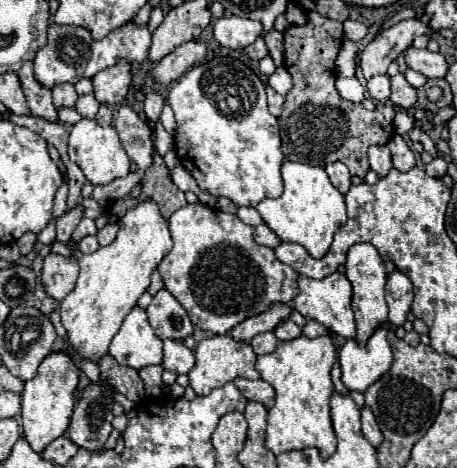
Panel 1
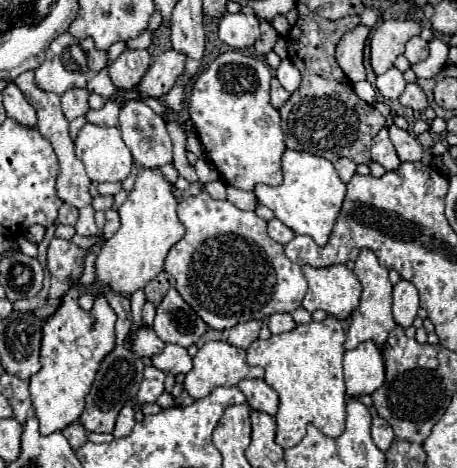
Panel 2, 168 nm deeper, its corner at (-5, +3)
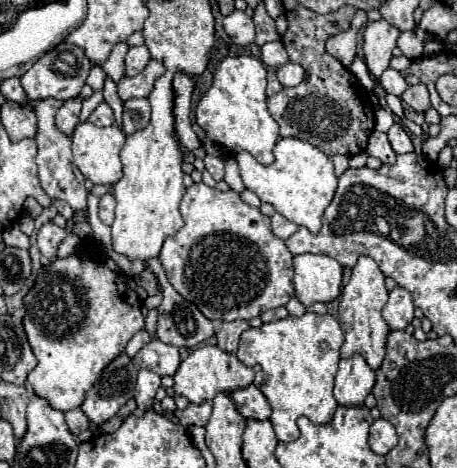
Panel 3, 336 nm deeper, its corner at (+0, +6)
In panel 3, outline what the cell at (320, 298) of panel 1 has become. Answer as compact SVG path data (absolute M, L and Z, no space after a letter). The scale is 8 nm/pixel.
M323 254L293 256L295 296L303 306L331 302L341 294L343 268L337 260Z

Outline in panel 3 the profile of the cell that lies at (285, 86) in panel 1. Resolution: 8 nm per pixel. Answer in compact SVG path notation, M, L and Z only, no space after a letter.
M287 62L277 70L277 78L283 86L297 86L305 80L305 70L301 64L295 62Z

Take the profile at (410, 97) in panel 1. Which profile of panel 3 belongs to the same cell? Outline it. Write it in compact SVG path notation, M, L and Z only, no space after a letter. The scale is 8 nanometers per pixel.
M417 84L417 86L409 86L405 90L405 94L401 96L401 100L411 106L417 112L427 112L431 108L431 100L429 100L429 92L425 84Z

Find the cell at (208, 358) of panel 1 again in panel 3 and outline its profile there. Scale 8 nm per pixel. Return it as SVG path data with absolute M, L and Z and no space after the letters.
M205 344L195 348L177 368L175 376L173 376L175 384L173 390L177 396L185 396L189 402L193 404L201 404L205 400L213 400L215 394L225 392L231 394L239 388L247 388L253 382L253 370L247 368L243 362L237 360L235 354L229 354L217 346Z

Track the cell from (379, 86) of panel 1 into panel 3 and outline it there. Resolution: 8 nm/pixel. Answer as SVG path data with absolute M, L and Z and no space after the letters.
M387 68L387 70L383 72L383 76L379 78L379 84L383 86L385 92L395 94L395 96L401 96L401 94L405 92L405 88L407 88L405 78L403 78L397 70L393 70L393 68Z

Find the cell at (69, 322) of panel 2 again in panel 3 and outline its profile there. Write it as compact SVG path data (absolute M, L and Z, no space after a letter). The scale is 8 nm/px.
M83 242L71 256L55 258L51 264L43 266L33 288L25 294L23 326L33 354L37 356L37 366L29 372L27 382L33 386L37 396L47 398L53 408L67 412L83 404L85 392L99 380L103 368L125 350L127 342L139 330L145 328L145 316L141 312L141 298L129 286L127 276L111 270L101 260L93 242Z

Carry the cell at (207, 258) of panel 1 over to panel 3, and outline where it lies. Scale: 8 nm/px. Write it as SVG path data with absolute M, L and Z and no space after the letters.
M203 182L193 184L187 188L181 200L181 216L185 226L163 242L159 260L173 288L185 300L193 302L209 320L251 320L269 308L285 306L295 296L291 282L293 254L287 250L285 242L271 232L271 220L263 216L259 208L245 204L235 190L221 192L205 186Z

